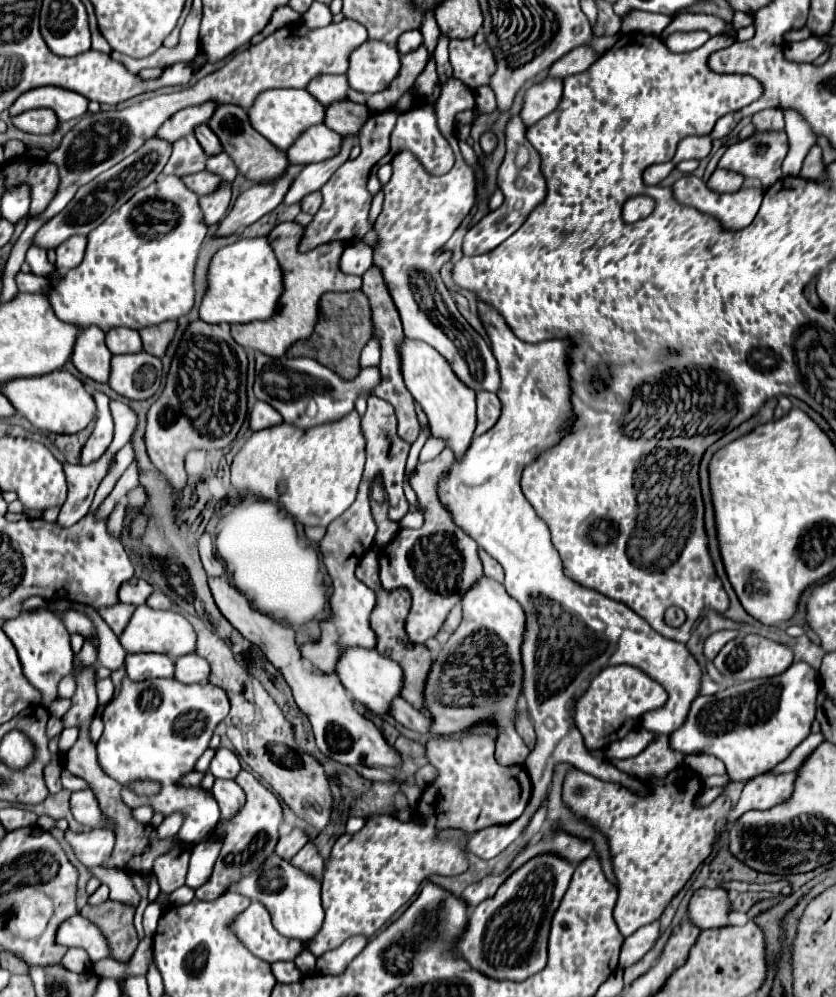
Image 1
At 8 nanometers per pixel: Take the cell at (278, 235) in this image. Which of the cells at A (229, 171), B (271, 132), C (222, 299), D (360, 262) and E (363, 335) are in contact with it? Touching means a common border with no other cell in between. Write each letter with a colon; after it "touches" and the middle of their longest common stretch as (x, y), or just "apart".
A: apart
B: apart
C: touches (280, 296)
D: touches (340, 266)
E: touches (319, 315)

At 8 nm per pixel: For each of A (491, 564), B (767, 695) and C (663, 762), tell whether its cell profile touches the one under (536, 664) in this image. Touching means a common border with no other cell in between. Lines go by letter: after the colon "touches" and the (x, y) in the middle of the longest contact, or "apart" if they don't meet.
A: touches (496, 559)
B: touches (685, 715)
C: touches (626, 773)

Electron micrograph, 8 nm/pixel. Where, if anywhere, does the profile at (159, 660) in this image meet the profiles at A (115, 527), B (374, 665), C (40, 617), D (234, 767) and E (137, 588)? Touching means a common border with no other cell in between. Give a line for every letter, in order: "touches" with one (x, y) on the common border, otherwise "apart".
A: apart
B: apart
C: apart
D: apart
E: apart

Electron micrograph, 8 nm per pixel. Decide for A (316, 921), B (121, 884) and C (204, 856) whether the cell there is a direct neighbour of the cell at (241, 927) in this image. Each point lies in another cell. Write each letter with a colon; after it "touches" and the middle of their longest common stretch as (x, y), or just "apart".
A: touches (276, 929)
B: apart
C: apart

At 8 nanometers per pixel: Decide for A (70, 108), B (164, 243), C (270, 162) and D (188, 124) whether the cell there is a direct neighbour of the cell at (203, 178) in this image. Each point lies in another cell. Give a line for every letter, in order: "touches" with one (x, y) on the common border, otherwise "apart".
A: apart
B: touches (190, 188)
C: apart
D: apart

